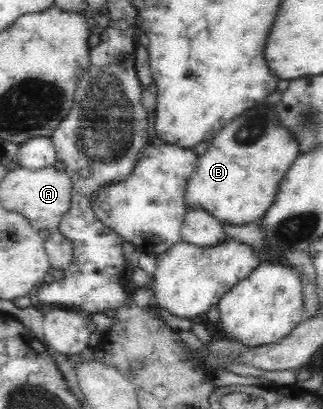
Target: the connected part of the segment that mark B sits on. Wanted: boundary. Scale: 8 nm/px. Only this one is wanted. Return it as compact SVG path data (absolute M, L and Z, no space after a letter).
M261 102L231 119L213 139L207 140L207 150L198 156L196 168L186 185L185 203L188 207L202 207L221 223L253 223L262 219L277 195L283 176L300 154L294 133L281 124L277 112L277 104Z

